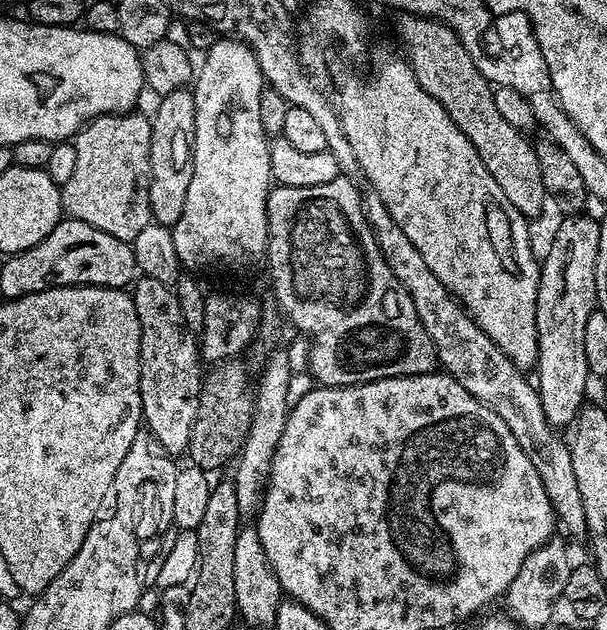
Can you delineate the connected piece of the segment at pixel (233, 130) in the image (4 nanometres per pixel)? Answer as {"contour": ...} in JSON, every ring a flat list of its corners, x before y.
{"contour":[[236,37,218,38,218,43,209,47,205,60,200,60,195,71,195,78,191,84,191,90,195,97,195,141,193,142,193,172,191,173,191,185,187,185,187,201,183,205,183,217,171,228,175,241,175,253,179,257,182,268,190,272,198,273,204,267,213,267,218,263,221,267,249,267,256,259,264,260,269,250,269,218,267,217,267,201,271,190,271,157,269,156,270,140,263,129,263,121,259,121,259,97,267,86,263,73,259,69,259,61,248,43,242,43]]}

